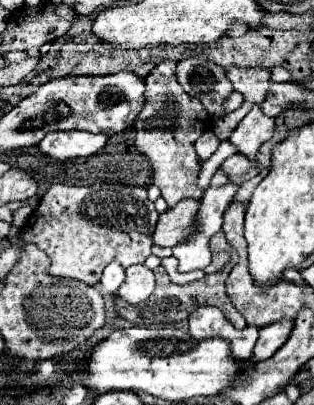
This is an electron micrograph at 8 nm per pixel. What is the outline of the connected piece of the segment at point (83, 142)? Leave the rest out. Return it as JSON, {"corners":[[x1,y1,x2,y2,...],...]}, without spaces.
{"corners":[[49,132,39,144,39,150,55,160,69,160,79,156,97,154,107,142,105,134,91,134,91,132]]}

